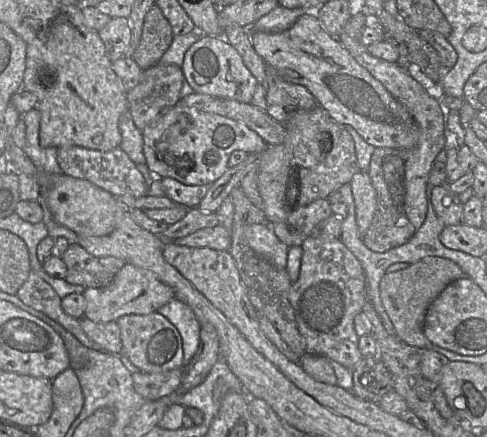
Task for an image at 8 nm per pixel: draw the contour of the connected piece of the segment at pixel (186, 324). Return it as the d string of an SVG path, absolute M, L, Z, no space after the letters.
M174 298L156 312L167 318L177 329L182 341L183 360L186 365L199 345L200 323L193 310L181 300Z

